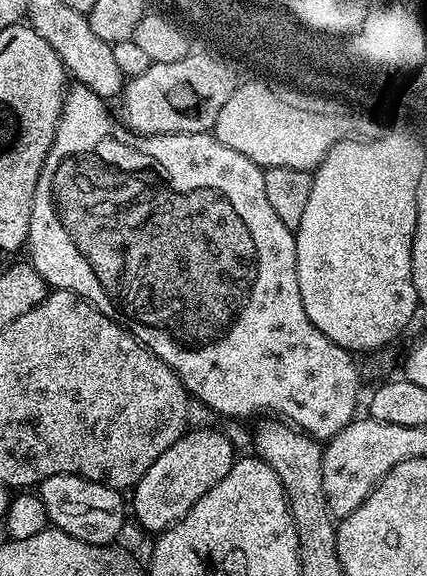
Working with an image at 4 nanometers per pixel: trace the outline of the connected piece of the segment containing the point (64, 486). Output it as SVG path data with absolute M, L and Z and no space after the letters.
M56 475L41 482L39 494L49 514L50 524L85 543L94 543L97 547L112 544L116 540L113 538L125 527L127 503L121 500L122 492L116 487L78 475Z

